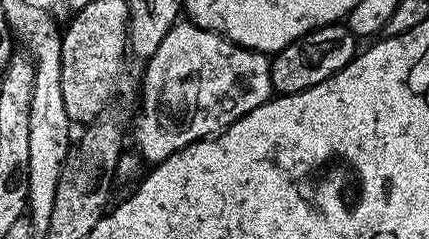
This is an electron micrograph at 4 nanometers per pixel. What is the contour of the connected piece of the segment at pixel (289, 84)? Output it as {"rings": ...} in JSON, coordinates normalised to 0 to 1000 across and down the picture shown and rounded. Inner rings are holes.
{"rings":[[[809,105],[744,109],[737,126],[706,142],[695,167],[667,184],[667,201],[657,201],[648,222],[632,230],[629,335],[636,381],[646,397],[692,393],[713,368],[732,368],[732,351],[751,351],[751,335],[807,285],[807,268],[816,268],[832,222],[834,163]]]}

